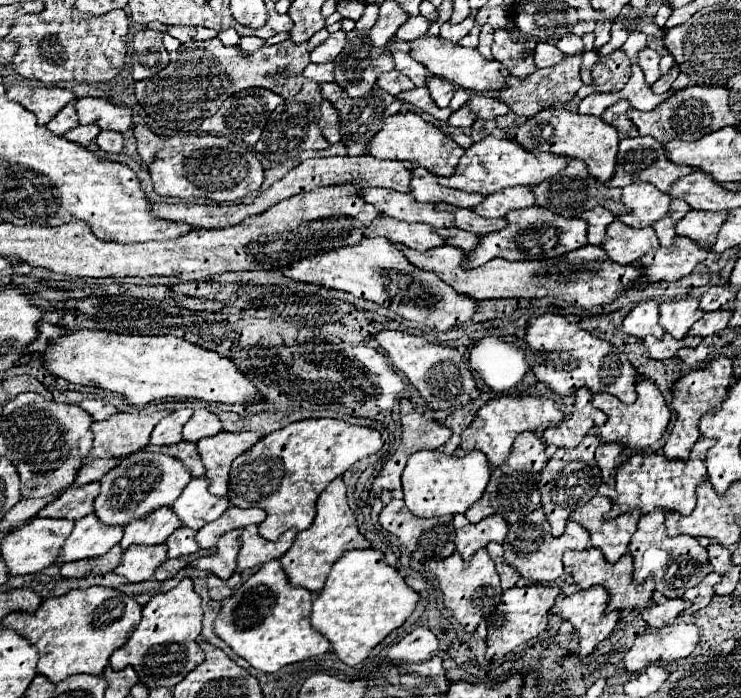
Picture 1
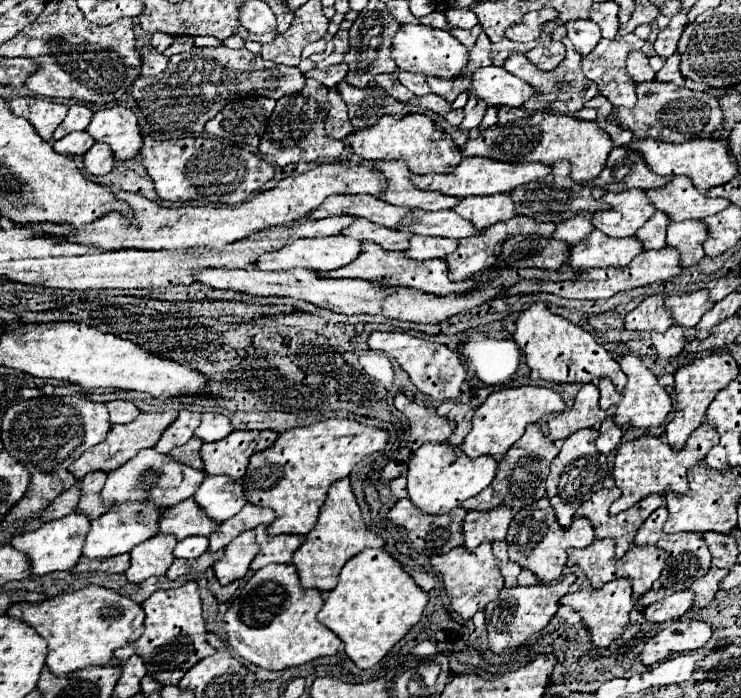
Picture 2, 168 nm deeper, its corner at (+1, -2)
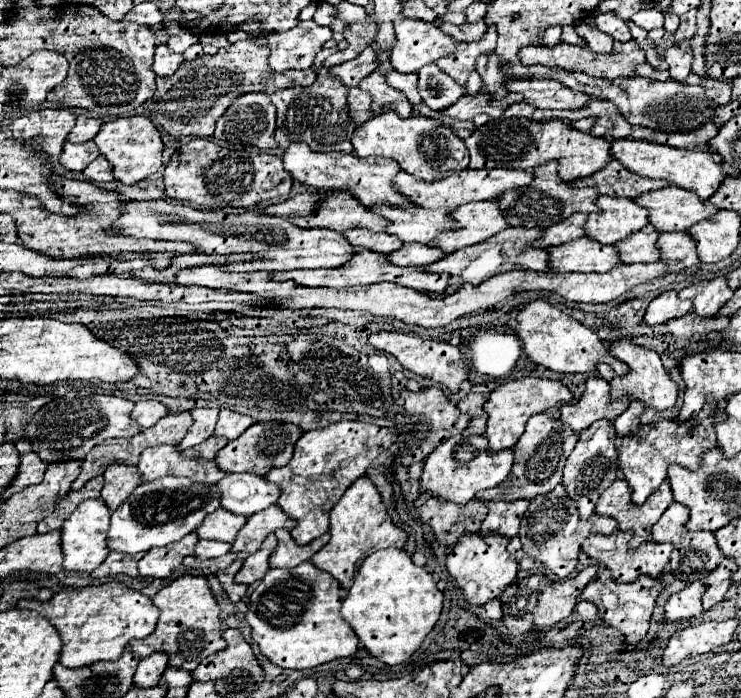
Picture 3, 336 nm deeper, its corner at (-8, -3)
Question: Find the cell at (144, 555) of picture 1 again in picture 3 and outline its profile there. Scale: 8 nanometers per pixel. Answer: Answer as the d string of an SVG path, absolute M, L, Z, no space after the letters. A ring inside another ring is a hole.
M188 533L184 539L170 543L168 547L154 547L150 549L140 561L138 571L142 577L170 577L172 571L182 565L182 559L186 555L194 555L194 543L198 537L194 533Z

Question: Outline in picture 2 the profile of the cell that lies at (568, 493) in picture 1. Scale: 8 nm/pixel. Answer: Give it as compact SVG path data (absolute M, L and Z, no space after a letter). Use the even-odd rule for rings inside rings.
M593 428L573 432L565 440L557 458L551 462L551 474L547 478L547 496L551 500L555 514L557 514L557 522L563 528L567 528L573 522L573 514L577 512L577 508L585 500L589 500L597 490L603 488L603 478L609 474L607 472L607 458L595 448L597 436L599 436L599 432Z

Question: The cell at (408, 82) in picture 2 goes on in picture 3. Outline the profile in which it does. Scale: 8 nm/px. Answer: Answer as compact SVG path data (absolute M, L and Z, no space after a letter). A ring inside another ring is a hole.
M426 65L422 71L418 71L418 91L424 99L424 103L438 111L442 107L450 107L450 103L456 103L462 93L466 93L464 87L454 83L446 73L440 71L438 65Z

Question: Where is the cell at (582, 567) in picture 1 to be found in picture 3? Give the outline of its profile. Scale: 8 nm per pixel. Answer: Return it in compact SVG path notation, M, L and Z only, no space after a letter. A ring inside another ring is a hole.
M614 531L612 535L592 535L592 537L588 537L588 539L584 541L582 551L584 551L590 559L594 559L596 563L604 565L604 567L610 571L610 575L612 575L612 579L614 579L616 583L630 583L630 581L638 579L640 575L650 575L650 577L656 579L656 577L664 571L664 567L668 565L668 561L670 561L670 553L672 553L670 543L646 541L646 543L642 543L638 549L628 551L628 541L630 541L630 537L632 537L632 535L630 535L628 531L626 531L626 533Z

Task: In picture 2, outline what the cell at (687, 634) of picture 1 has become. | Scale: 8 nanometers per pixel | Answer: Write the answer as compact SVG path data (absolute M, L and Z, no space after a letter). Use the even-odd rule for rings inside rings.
M677 620L667 622L659 634L655 634L641 654L645 666L653 666L663 662L665 658L681 652L691 652L703 648L711 638L711 624L697 620Z

